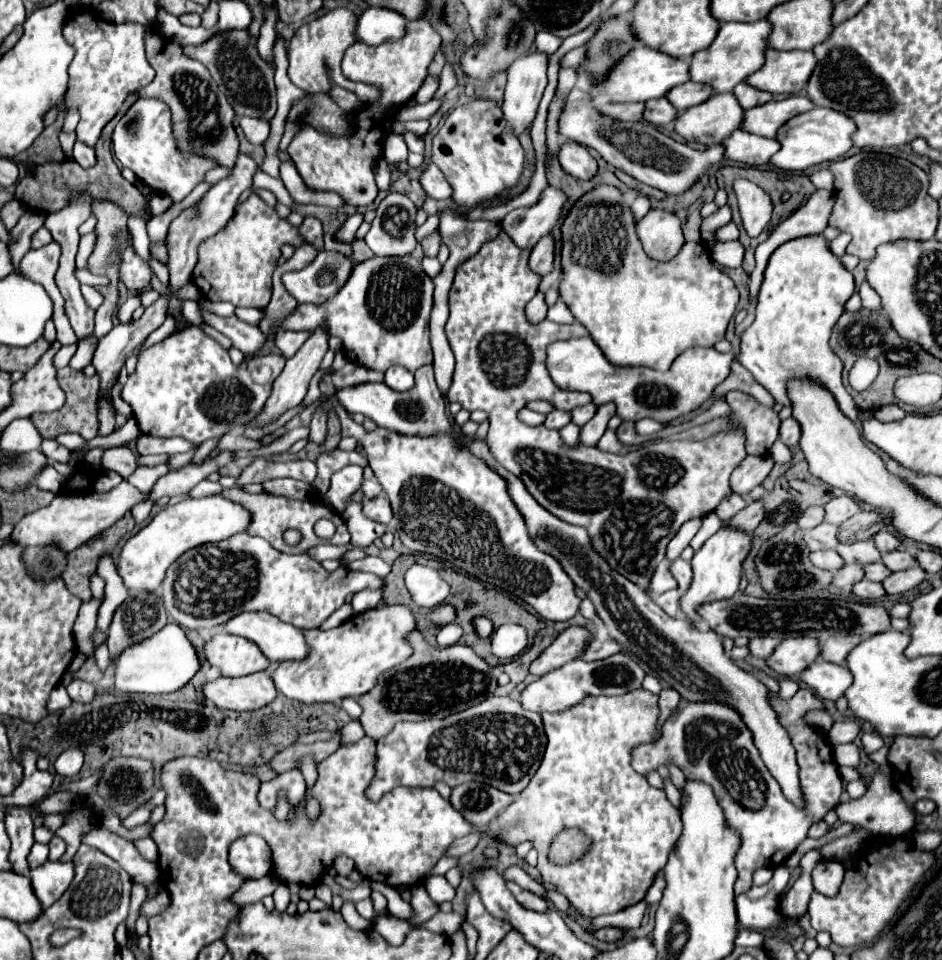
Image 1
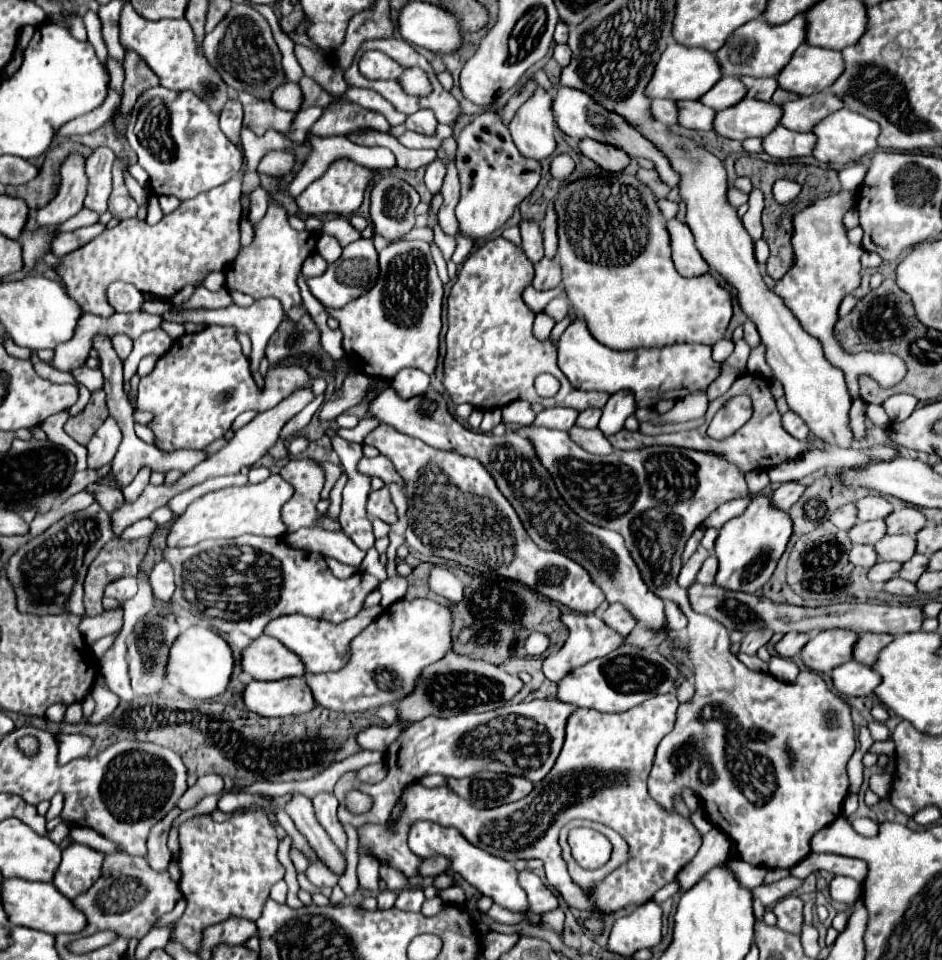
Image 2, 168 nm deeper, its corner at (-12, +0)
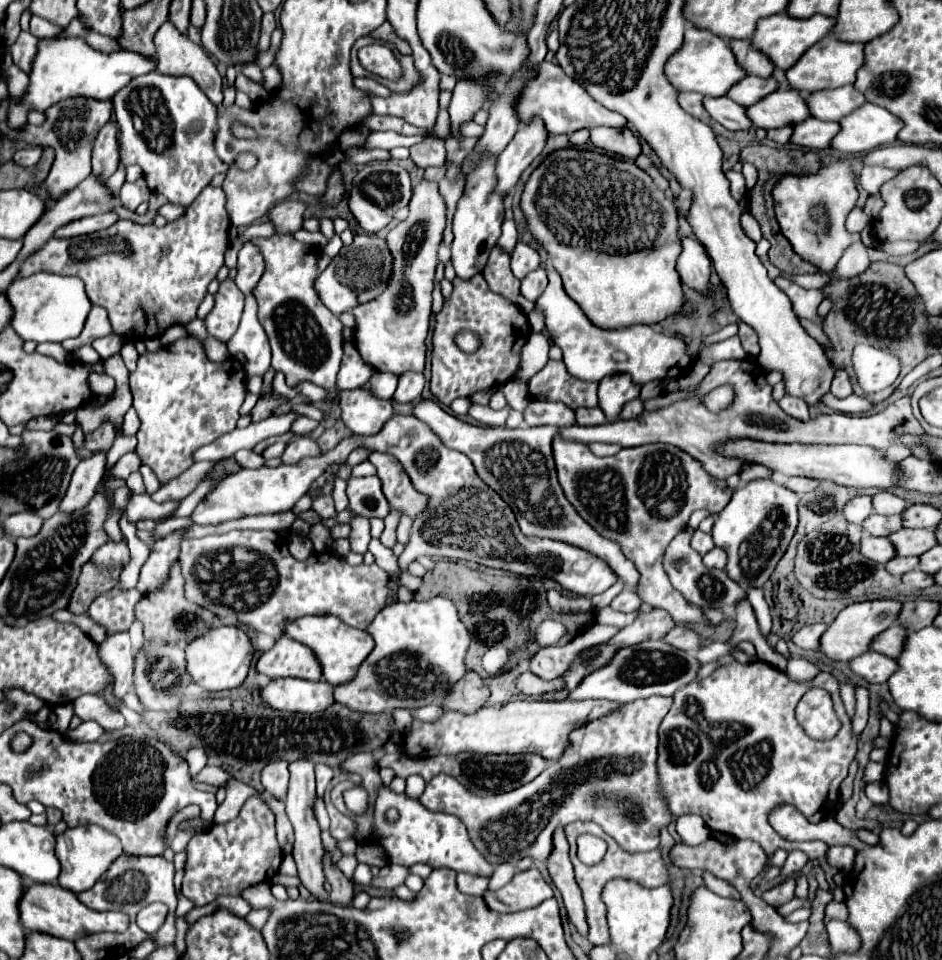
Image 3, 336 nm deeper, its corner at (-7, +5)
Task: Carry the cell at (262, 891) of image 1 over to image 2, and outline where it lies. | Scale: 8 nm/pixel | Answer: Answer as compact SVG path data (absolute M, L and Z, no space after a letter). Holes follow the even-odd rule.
M318 793L312 799L312 803L314 803L314 811L316 811L320 825L328 831L328 835L332 837L336 847L340 847L340 851L344 851L346 849L346 833L336 817L338 799L334 797L334 793Z

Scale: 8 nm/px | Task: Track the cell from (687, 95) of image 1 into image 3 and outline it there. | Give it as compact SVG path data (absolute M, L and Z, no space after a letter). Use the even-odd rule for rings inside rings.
M747 76L743 80L739 80L725 96L731 98L733 102L739 102L743 106L751 106L757 100L761 100L763 96L767 96L769 92L773 92L777 88L773 78L757 78L757 76Z

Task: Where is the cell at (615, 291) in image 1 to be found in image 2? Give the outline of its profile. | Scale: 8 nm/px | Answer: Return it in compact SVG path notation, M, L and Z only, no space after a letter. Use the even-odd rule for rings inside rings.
M606 175L606 177L582 177L576 181L570 181L566 185L570 199L566 203L566 215L562 221L558 221L558 261L562 267L562 283L564 289L568 293L568 301L572 301L572 307L576 313L580 313L580 317L586 319L588 329L592 331L592 335L618 351L626 351L632 347L664 347L668 343L704 343L704 345L714 345L718 339L724 337L724 331L730 323L732 317L732 297L726 289L722 289L710 275L702 275L696 279L684 279L678 275L674 263L672 263L672 251L670 251L670 237L666 231L666 221L656 205L656 197L652 195L652 191L642 185L640 181L626 179L624 175Z

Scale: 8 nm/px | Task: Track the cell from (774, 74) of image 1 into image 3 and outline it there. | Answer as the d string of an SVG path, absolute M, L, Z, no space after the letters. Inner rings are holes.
M827 36L827 38L819 40L815 46L807 48L803 58L799 58L799 62L795 62L795 66L791 66L787 70L787 82L791 88L807 97L809 94L825 90L825 88L839 88L845 84L853 84L855 72L861 64L863 64L863 44L841 42L841 40Z

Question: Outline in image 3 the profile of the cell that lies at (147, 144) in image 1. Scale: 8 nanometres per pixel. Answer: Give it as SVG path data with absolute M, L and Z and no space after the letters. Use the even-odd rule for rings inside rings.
M159 72L143 74L133 78L123 90L113 96L117 124L121 128L121 162L139 164L143 168L143 178L153 192L167 196L171 204L189 206L199 192L211 182L219 172L227 170L227 164L215 154L215 118L217 106L201 92L201 88L187 76L165 76Z

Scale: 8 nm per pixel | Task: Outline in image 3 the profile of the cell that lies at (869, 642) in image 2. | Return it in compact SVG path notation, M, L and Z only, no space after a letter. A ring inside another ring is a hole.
M889 626L887 630L883 630L883 634L879 634L879 638L875 638L875 642L871 642L871 650L879 652L883 656L889 658L897 658L901 652L905 640L905 628L901 626Z

